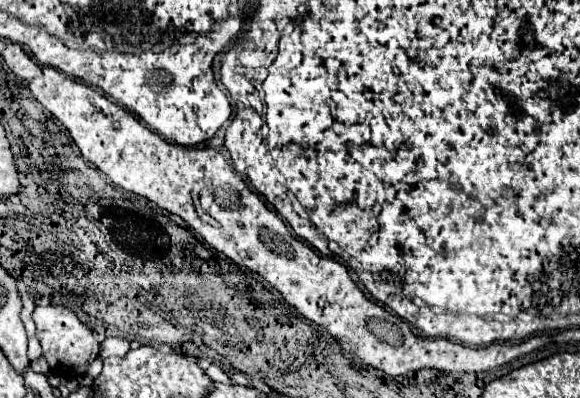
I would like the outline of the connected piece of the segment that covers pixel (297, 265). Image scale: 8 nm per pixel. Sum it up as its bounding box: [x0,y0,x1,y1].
[29,66,543,376]

